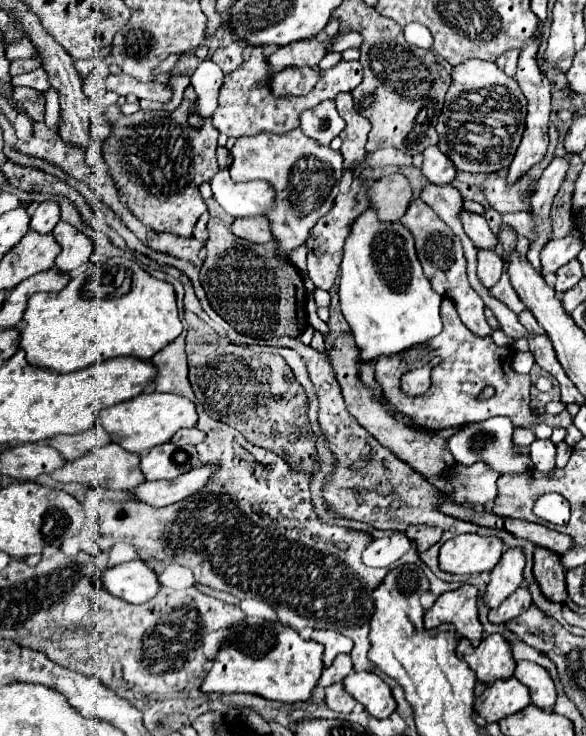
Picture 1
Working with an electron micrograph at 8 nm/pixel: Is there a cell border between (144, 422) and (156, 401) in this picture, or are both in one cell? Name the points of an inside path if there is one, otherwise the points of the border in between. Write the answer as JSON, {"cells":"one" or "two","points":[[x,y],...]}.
{"cells":"one","points":[[141,416]]}

